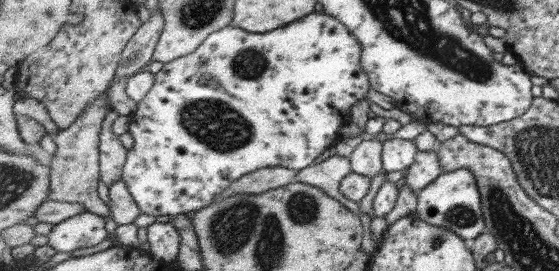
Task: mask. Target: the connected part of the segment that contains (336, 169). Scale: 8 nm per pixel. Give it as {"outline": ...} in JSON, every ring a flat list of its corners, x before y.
{"outline":[[335,154,318,164,313,164,299,171,296,181,325,190,331,197,338,199,345,207,362,215,359,202,348,198,340,190,340,185,344,177,351,172,352,163,350,158]]}

